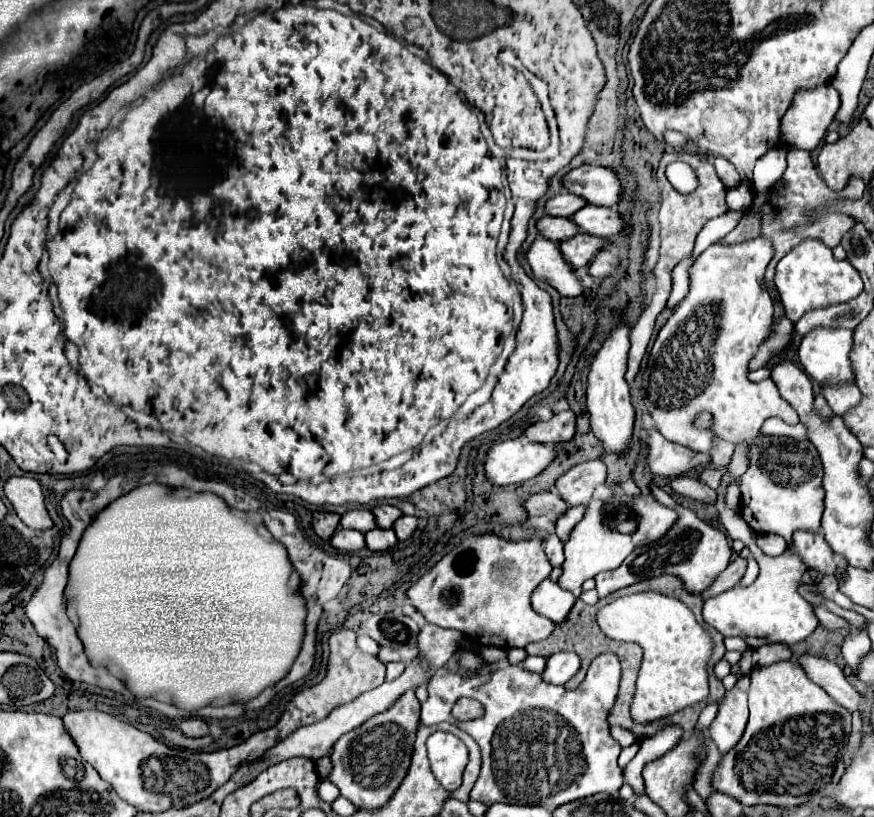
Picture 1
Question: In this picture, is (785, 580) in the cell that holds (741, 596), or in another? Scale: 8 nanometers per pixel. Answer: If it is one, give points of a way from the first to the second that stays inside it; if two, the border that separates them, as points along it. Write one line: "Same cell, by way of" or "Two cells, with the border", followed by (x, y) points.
Same cell, by way of (763, 591)

